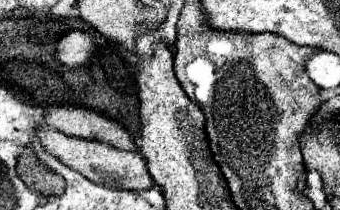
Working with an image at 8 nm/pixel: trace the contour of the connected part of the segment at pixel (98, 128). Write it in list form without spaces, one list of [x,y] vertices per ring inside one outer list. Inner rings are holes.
[[[50,106],[46,110],[44,124],[74,138],[104,142],[118,150],[134,150],[134,140],[118,122],[86,108]]]

